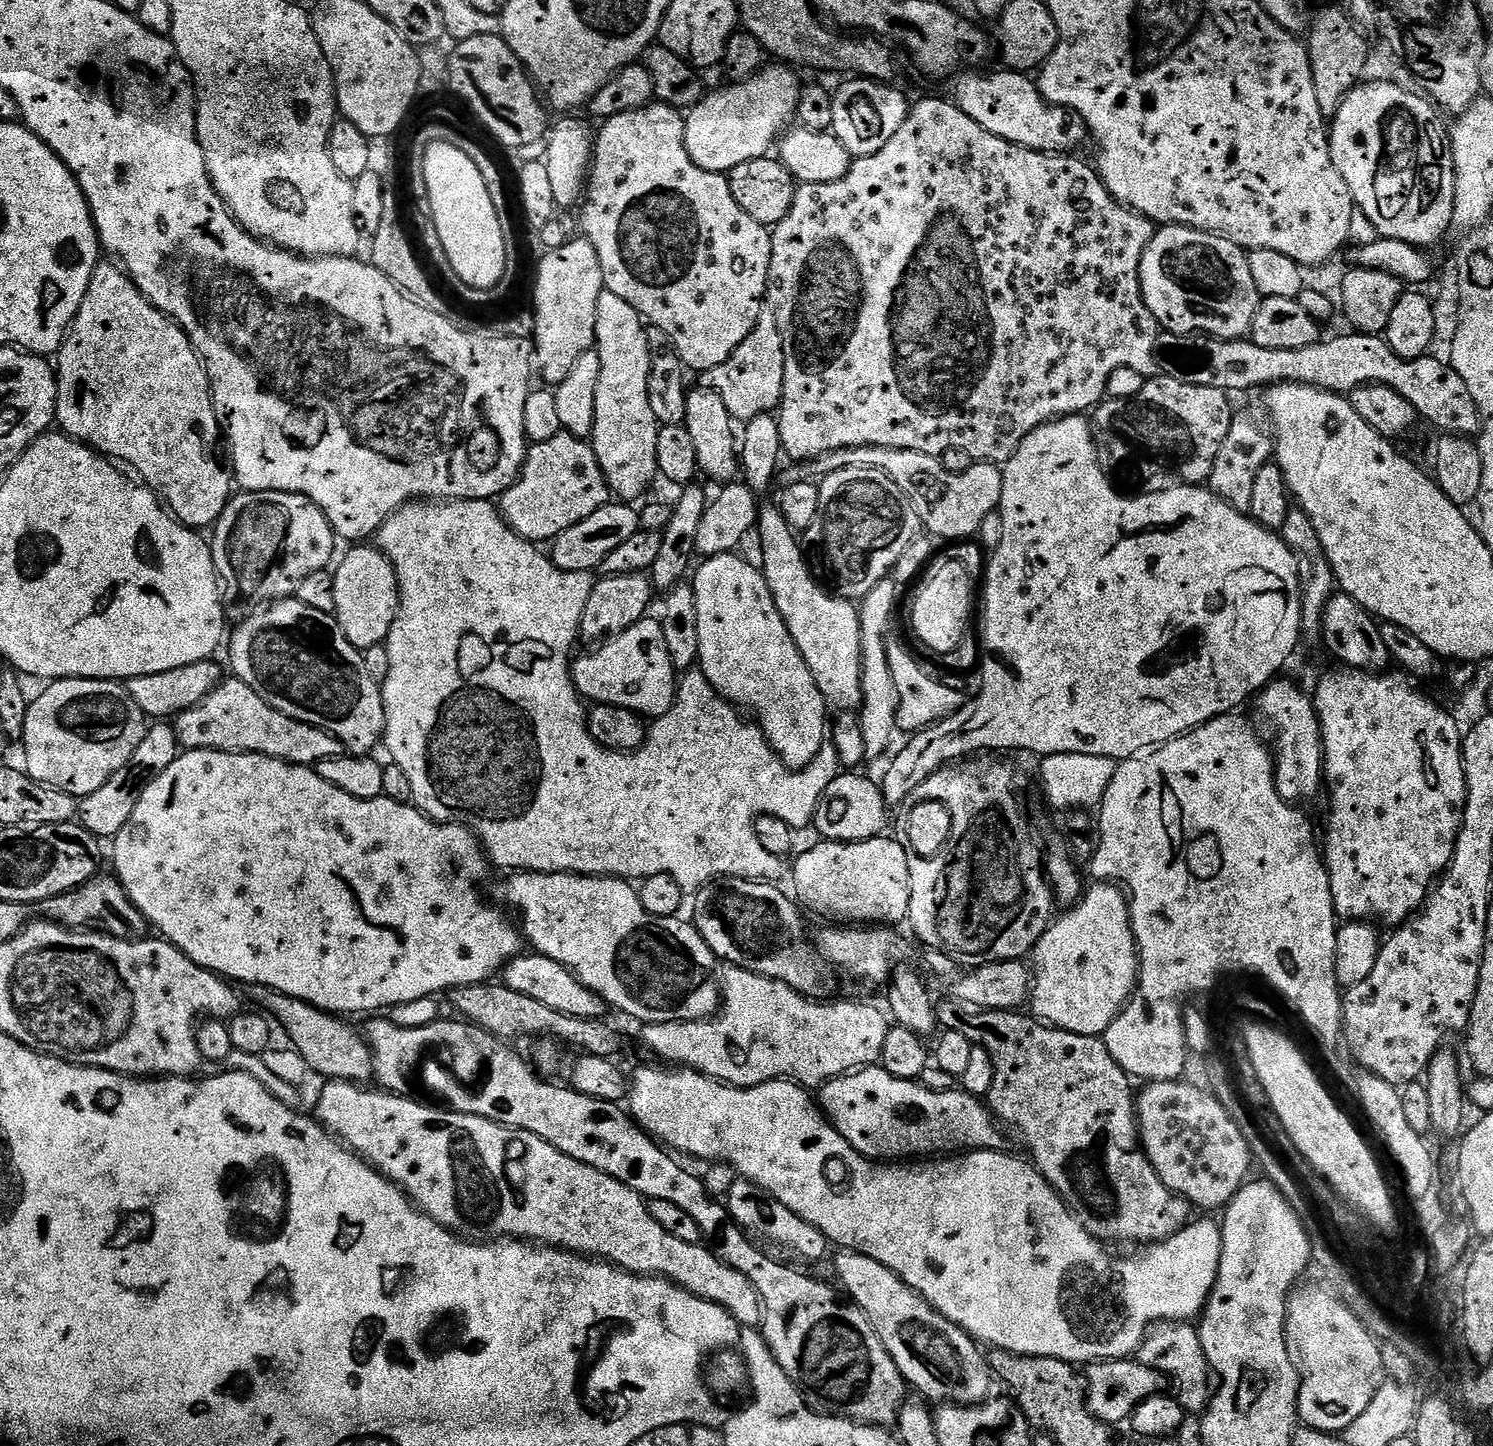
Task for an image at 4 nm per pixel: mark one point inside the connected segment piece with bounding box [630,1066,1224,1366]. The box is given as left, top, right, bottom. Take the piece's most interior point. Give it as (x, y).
(981, 1236)

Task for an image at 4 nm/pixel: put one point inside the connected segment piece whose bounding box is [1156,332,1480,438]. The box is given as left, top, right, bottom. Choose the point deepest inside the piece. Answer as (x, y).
(1341, 365)

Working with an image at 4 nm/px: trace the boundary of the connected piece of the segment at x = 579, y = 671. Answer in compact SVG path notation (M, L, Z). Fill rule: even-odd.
M642 619L634 626L630 626L630 630L626 630L622 635L599 645L593 652L596 652L593 656L577 655L570 668L572 683L576 685L577 693L585 701L625 708L637 712L642 718L664 716L670 711L678 691L678 670L670 662L670 654L666 650L666 638L662 638L659 619Z

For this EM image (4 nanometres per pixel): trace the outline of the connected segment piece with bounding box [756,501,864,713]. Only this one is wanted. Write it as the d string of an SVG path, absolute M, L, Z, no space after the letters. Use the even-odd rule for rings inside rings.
M775 501L759 503L757 534L760 540L758 564L774 598L774 606L778 606L782 622L786 622L802 658L806 658L806 666L810 666L810 674L814 674L818 690L822 690L825 705L837 713L859 713L864 703L859 607L818 583L801 541L788 527Z

